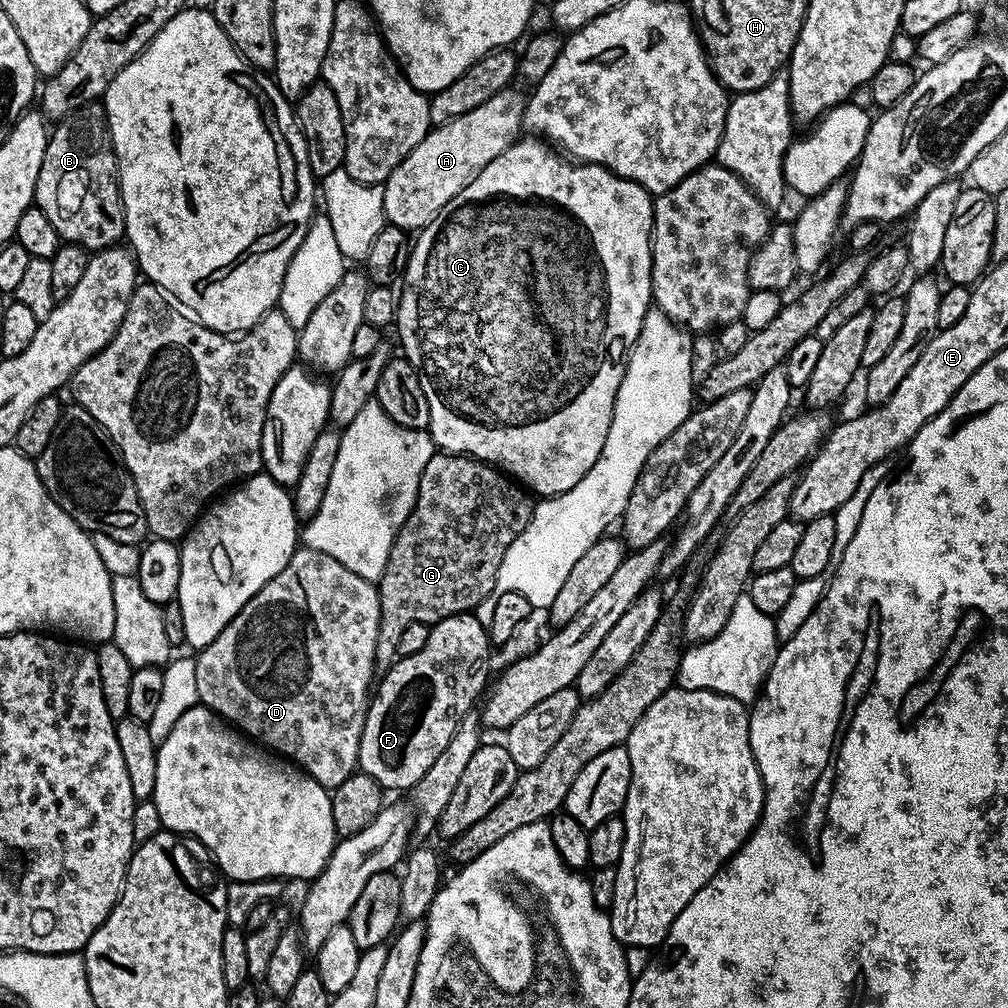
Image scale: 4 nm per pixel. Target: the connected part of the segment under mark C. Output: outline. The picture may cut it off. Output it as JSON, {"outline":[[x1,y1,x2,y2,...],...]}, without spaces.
{"outline":[[517,139,515,144,509,146,502,154,498,154,498,158,494,158,494,162,490,162,484,167,461,192,454,194,454,198,450,198,450,202,446,202,446,206,442,206,442,210,438,214,438,218,434,218,434,222,430,222,426,227,419,229,417,236,420,237,417,240,415,237,414,243,412,244,412,253,408,255,408,265,402,277,404,289,401,287,398,292,400,305,396,311,394,332,400,335,400,344,404,347,403,355,406,359,423,373,425,377,436,376,437,392,434,392,435,399,430,403,430,435,433,445,444,454,463,454,472,457,474,460,485,461,497,469,503,470,509,477,515,478,525,489,531,490,537,497,545,498,560,496,562,493,570,491,596,465,596,460,604,449,604,443,610,430,618,386,624,377,626,357,632,351,633,344,635,344,640,336,640,331,644,325,644,316,649,312,650,305,653,303,652,226,656,222,656,210,654,207,653,193,646,191,638,182,622,178,618,174,611,172,608,168,603,168,597,164,573,162,567,155,561,154,551,143,545,142,543,139,524,139]]}

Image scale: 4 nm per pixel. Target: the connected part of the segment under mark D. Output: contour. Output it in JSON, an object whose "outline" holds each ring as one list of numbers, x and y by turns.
{"outline":[[307,546,297,547,296,553,290,558,288,565,274,579,266,582,266,586,262,586,262,590,258,590,258,594,254,594,254,598,250,598,250,602,246,602,246,606,242,606,238,615,220,631,218,638,214,638,214,642,210,642,210,646,199,649,198,655,195,657,196,685,198,686,196,699,211,712,217,712,223,720,227,720,243,735,303,768,322,787,331,790,342,786,342,782,346,782,346,778,350,778,357,771,360,762,364,717,368,711,370,693,374,688,374,677,378,672,376,647,378,646,379,625,380,589,373,581,354,574,354,570,342,566,342,562,338,562,338,558,330,558,330,554,322,554]]}

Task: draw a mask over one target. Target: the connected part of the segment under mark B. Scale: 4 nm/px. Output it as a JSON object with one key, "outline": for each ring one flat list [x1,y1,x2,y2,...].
{"outline":[[85,106,65,116,51,129,42,158,42,170,38,170,34,204,44,211,46,218,50,218,61,241,87,248,89,253,95,254,104,248,119,245,125,239,124,204,120,201,116,152,112,148,112,138,108,135,103,107]]}

